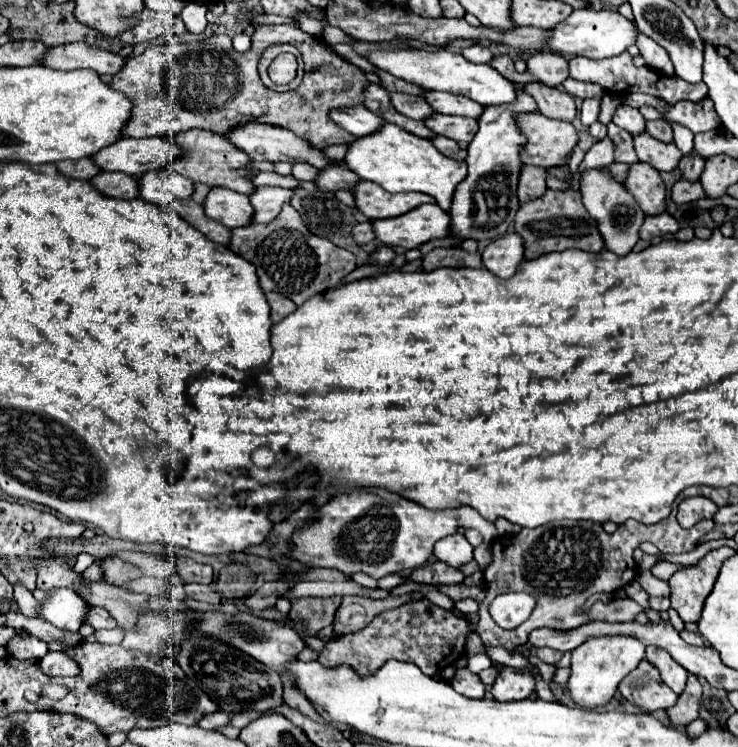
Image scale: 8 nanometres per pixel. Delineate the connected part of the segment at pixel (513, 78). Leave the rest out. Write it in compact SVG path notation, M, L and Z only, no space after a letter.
M510 54L494 56L494 58L490 60L490 66L492 66L494 70L498 70L500 74L504 74L504 78L508 78L508 80L514 84L524 85L529 82L540 82L535 76L528 77L525 73L518 74L518 72L514 70L514 60L512 60Z

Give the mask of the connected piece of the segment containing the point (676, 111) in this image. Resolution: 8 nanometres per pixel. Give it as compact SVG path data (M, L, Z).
M636 92L636 94L628 94L624 98L624 102L630 104L630 106L650 104L656 110L660 110L666 120L674 120L678 124L684 124L694 134L720 128L720 116L716 114L716 110L714 110L714 106L712 106L712 102L708 98L704 98L698 104L694 104L694 102L678 102L674 106L668 106L666 102L662 102L658 98L652 98L652 96Z

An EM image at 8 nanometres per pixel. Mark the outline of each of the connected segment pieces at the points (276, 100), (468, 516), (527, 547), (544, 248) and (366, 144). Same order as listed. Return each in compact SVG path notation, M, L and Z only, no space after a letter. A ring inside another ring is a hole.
M282 24L256 26L252 48L244 54L234 50L232 40L226 34L214 34L196 42L180 42L176 38L160 40L140 56L130 58L114 76L112 88L124 92L134 102L132 120L124 128L124 136L170 136L192 128L228 134L240 124L260 122L288 128L324 150L332 144L352 142L354 136L336 126L328 114L334 108L354 108L364 104L364 90L368 84L370 80L364 70L340 58L330 44L304 34L296 26ZM284 42L310 48L300 48L306 64L304 84L288 92L276 92L262 84L256 64L268 46Z
M386 490L336 494L308 520L306 526L290 536L286 558L308 568L334 568L346 576L364 572L378 580L394 572L420 568L430 560L432 546L440 538L456 534L460 528L478 530L486 542L498 538L496 526L466 506L456 510L426 510L420 504Z
M676 504L672 508L672 514L658 524L644 526L640 522L628 520L618 526L614 534L606 534L600 524L588 522L588 520L560 520L550 522L546 526L534 528L534 530L520 530L514 538L498 538L494 542L494 562L484 570L484 584L486 584L486 598L480 604L480 622L478 622L478 634L486 646L502 646L508 650L514 650L516 646L522 646L528 642L528 634L534 628L578 628L582 624L594 622L594 620L606 620L606 622L632 622L638 612L630 612L630 606L616 606L594 602L588 614L576 614L578 608L596 592L614 592L624 588L628 582L636 578L636 562L632 558L632 552L640 546L640 542L650 540L660 552L668 554L682 554L696 548L702 534L710 532L714 528L712 520L702 520L694 524L690 530L680 528L676 522ZM504 592L528 592L538 600L532 616L522 624L522 628L516 630L502 630L494 624L490 618L488 606L490 602Z
M546 190L544 196L524 204L514 218L516 234L524 240L524 256L536 258L548 252L560 252L568 248L586 250L586 252L602 252L604 240L602 234L596 228L596 220L588 214L588 210L582 204L582 196L578 190L566 190L566 192L554 192Z
M386 124L380 132L352 142L344 158L344 164L352 172L356 172L360 178L376 182L384 190L430 194L436 198L442 210L450 210L456 186L468 174L466 162L458 162L444 156L442 152L438 152L438 148L430 140L414 136L396 124Z

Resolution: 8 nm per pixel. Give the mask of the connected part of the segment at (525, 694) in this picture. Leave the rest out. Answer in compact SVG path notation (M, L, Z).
M506 666L498 674L490 692L492 692L494 700L498 700L498 702L526 700L534 694L534 676L528 672L520 672L520 670Z

